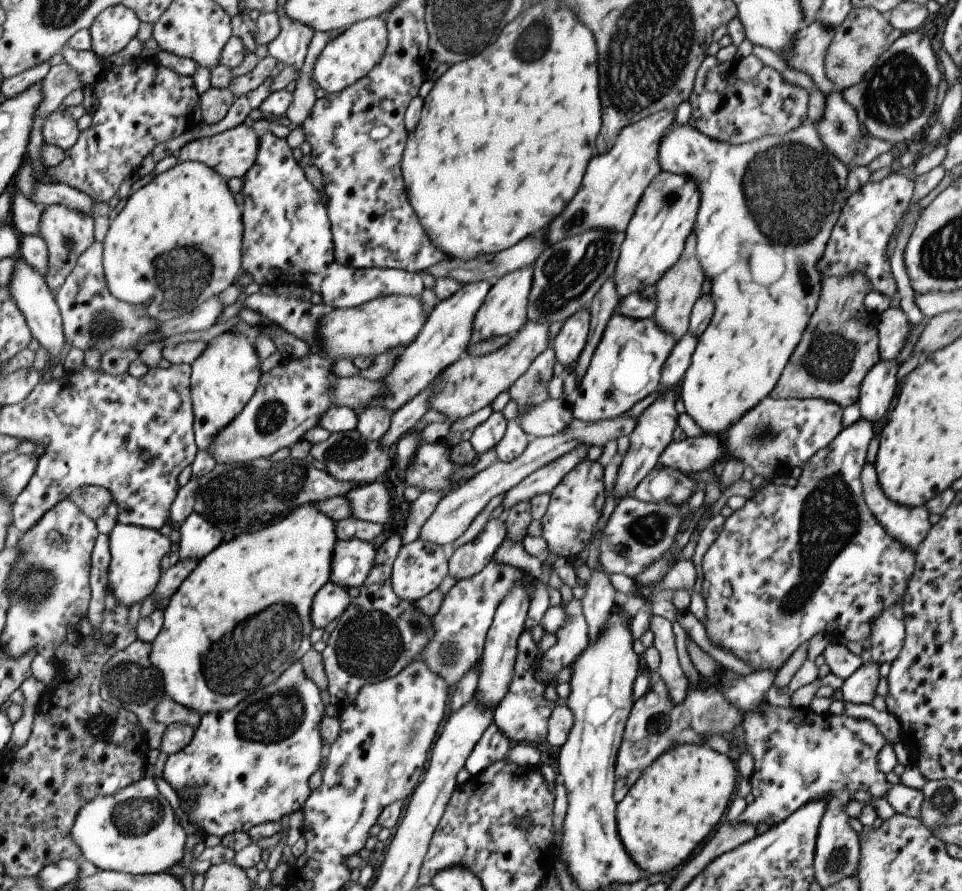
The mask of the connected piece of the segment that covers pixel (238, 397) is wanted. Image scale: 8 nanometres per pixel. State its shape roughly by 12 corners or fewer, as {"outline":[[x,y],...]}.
{"outline":[[247,336],[213,337],[190,365],[196,450],[253,396]]}

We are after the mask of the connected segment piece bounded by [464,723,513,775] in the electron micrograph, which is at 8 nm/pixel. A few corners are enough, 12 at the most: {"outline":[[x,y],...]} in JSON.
{"outline":[[489,724],[464,764],[475,775],[506,759],[513,743]]}

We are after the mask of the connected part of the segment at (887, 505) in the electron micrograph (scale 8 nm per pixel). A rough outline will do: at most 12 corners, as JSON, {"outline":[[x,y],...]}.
{"outline":[[873,464],[859,472],[865,505],[899,546],[915,554],[931,528],[923,504],[885,498]]}

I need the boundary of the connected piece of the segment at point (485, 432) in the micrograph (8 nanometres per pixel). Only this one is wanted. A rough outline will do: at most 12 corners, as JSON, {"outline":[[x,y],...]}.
{"outline":[[492,412],[473,428],[469,443],[474,461],[495,448],[507,421]]}

